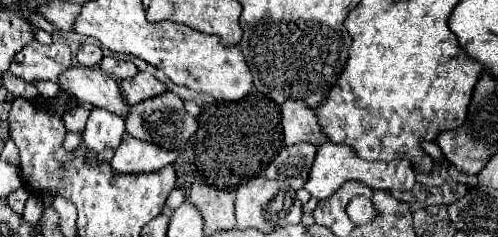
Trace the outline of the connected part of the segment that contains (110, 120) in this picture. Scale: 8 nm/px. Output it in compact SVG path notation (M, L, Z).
M93 108L87 120L87 128L81 138L81 148L89 150L117 150L125 134L123 116L113 114L105 108Z

